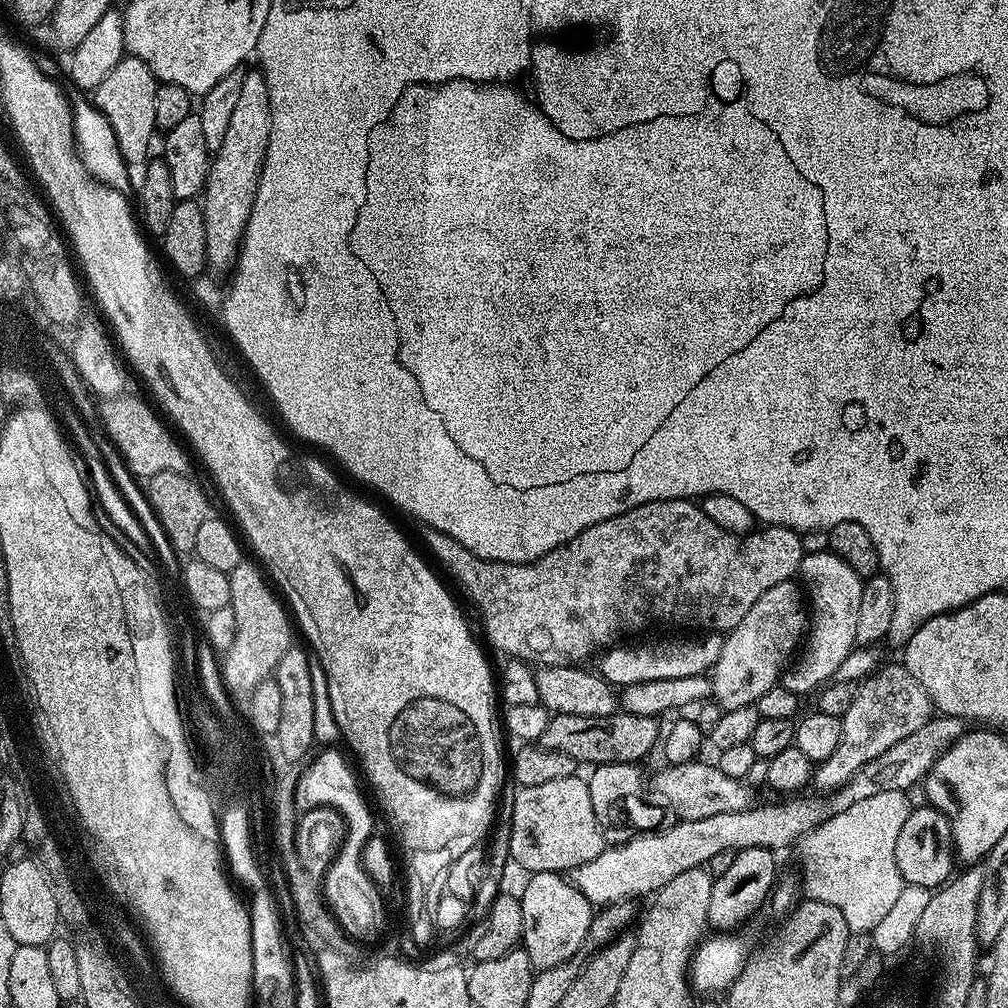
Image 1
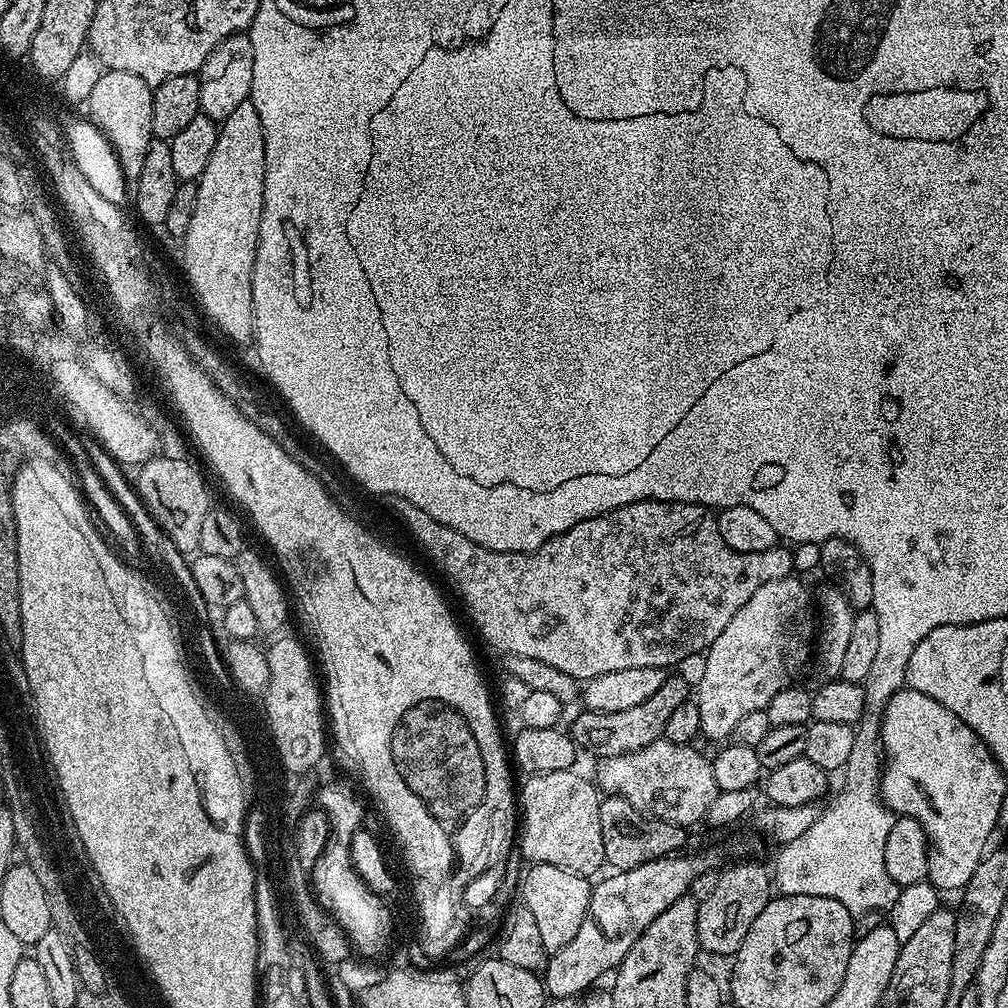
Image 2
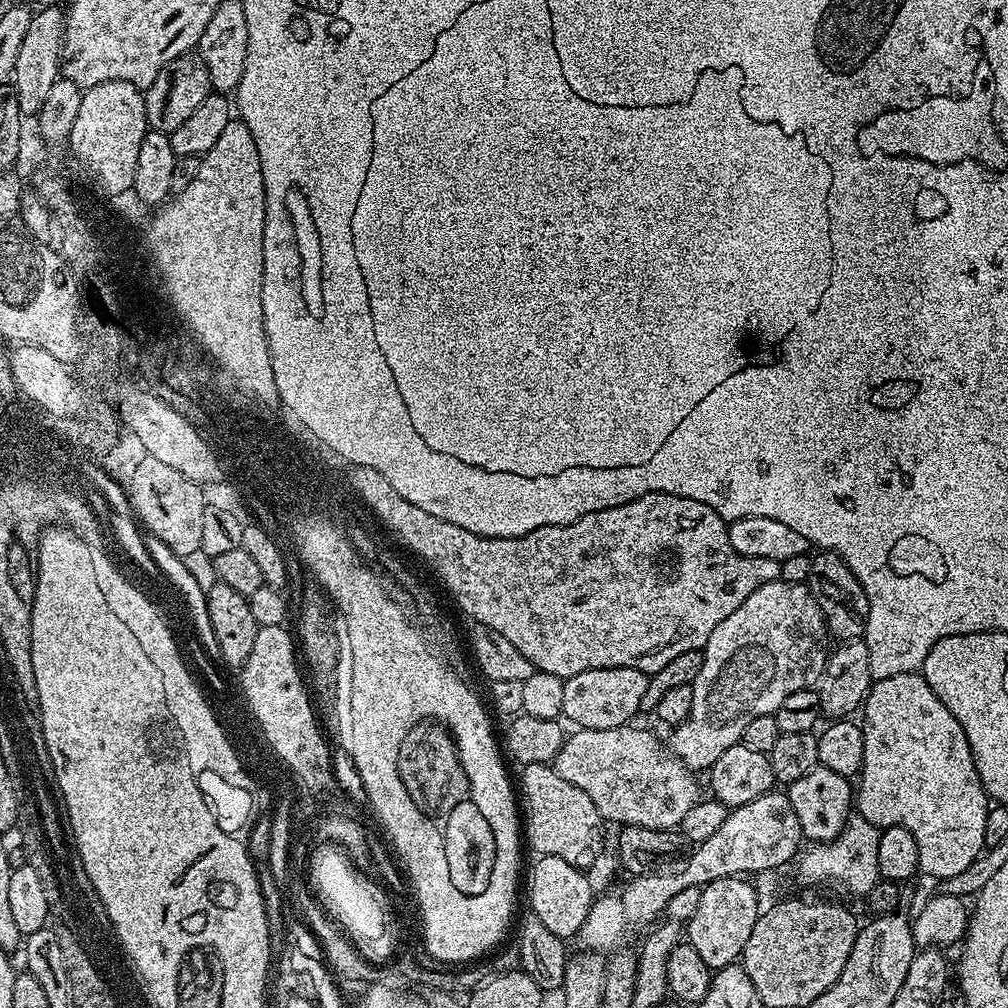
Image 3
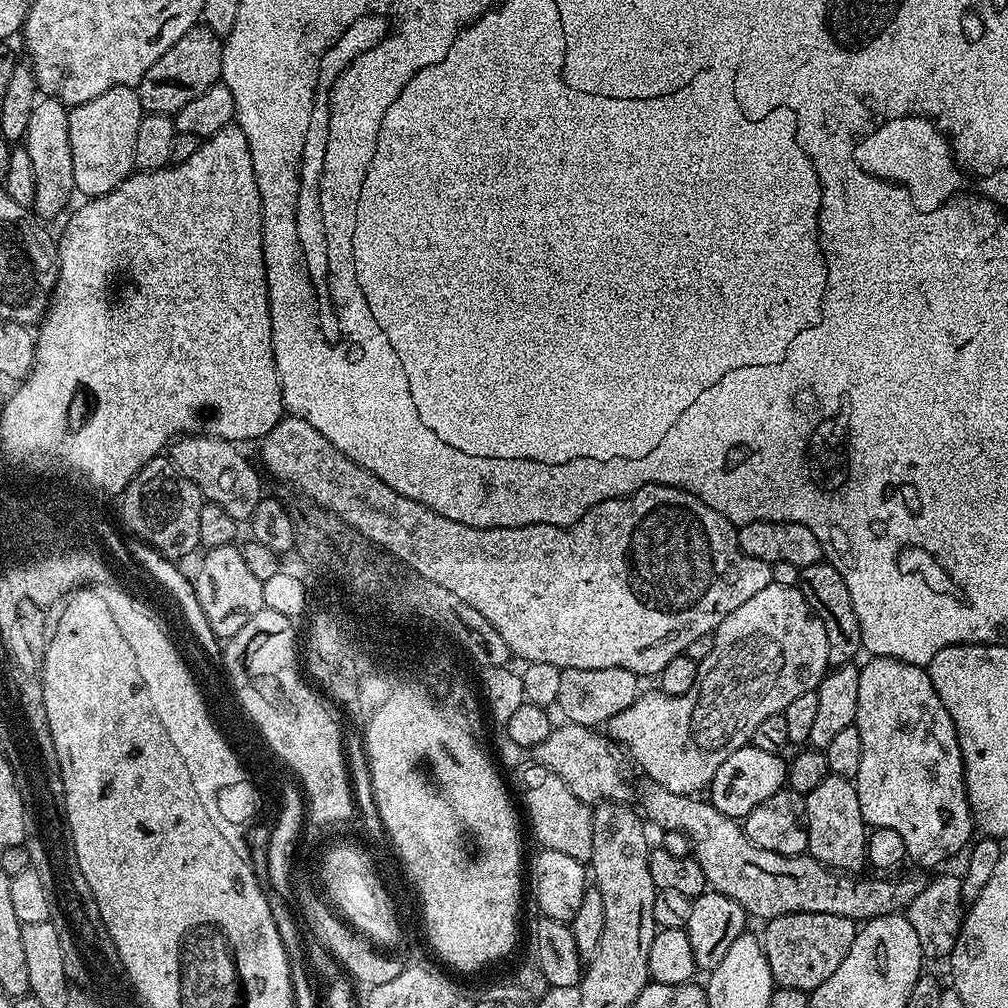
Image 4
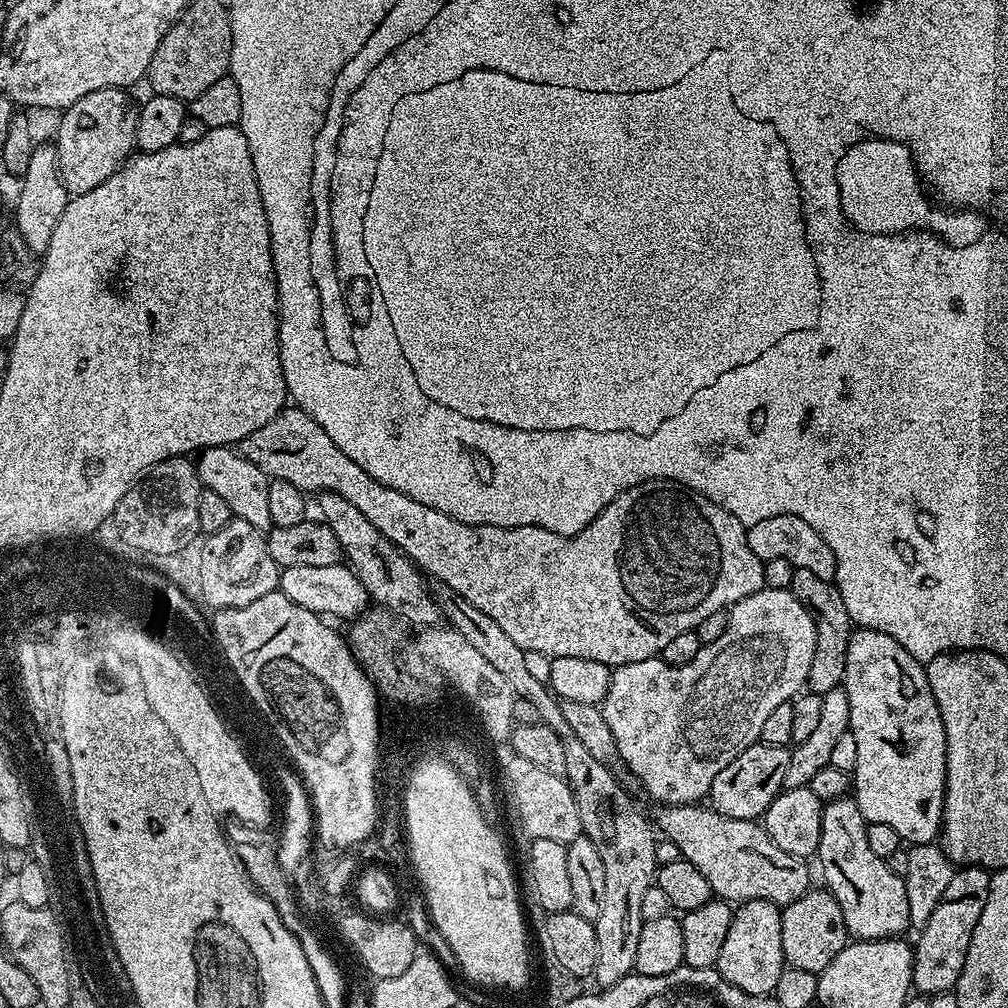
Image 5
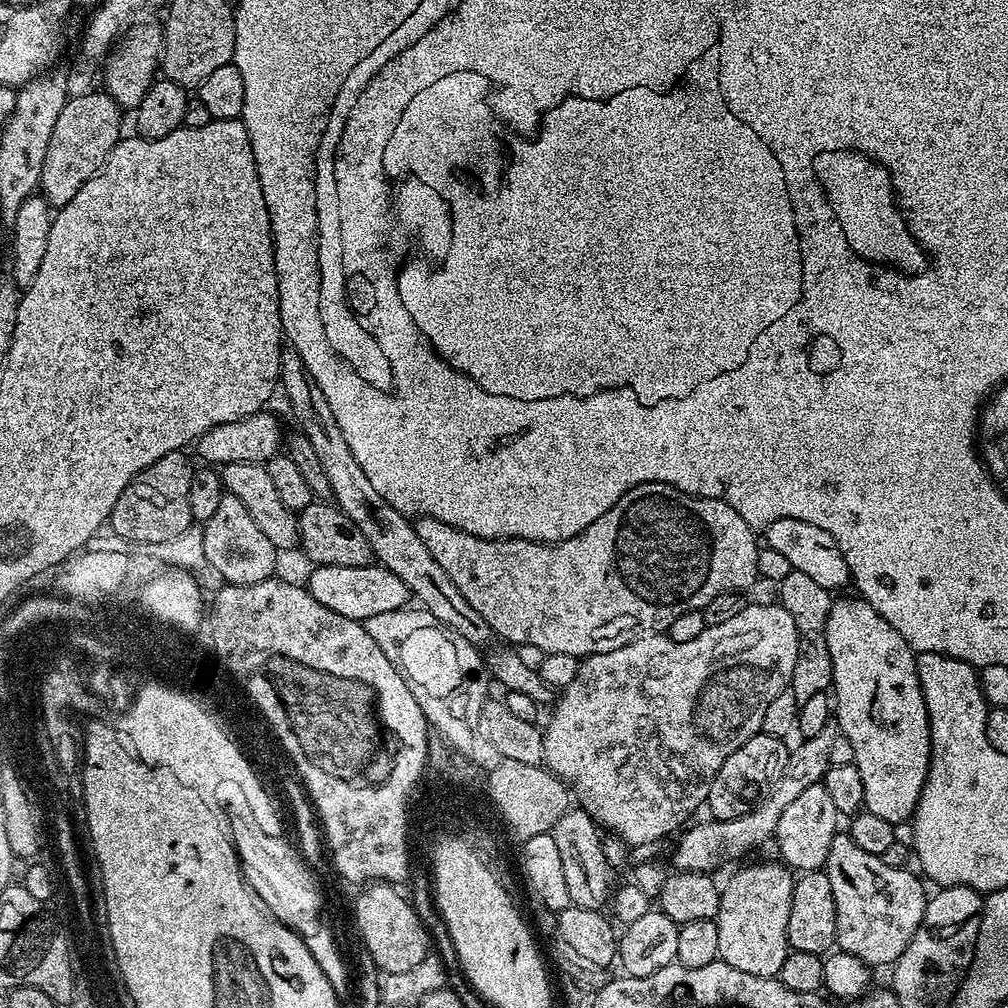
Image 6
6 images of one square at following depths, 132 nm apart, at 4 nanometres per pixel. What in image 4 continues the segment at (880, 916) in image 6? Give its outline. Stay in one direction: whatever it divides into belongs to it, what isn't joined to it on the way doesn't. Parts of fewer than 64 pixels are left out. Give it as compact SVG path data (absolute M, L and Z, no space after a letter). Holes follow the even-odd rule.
M829 774L828 777L826 777L822 782L818 782L818 786L814 786L814 790L810 790L809 792L806 793L804 796L804 813L806 814L806 822L808 823L808 850L807 850L807 855L811 856L812 858L816 859L818 863L822 863L828 866L830 869L835 869L835 870L843 870L845 873L855 873L857 870L860 869L855 869L855 868L860 868L860 867L865 867L866 864L866 857L868 855L868 833L869 829L866 827L864 823L864 819L862 818L862 806L858 806L858 794L856 793L856 786L855 783L849 777L846 776L834 776Z

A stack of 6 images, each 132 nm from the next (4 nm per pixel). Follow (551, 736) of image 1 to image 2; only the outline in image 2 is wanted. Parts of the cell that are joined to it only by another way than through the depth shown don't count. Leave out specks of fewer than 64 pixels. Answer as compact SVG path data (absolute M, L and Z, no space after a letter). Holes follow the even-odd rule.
M668 674L665 675L662 686L658 686L658 694L646 698L646 702L633 706L631 710L622 710L614 714L580 710L572 720L570 735L581 749L589 748L596 758L637 752L663 737L666 721L674 714L675 708L682 706L682 702L686 702L689 698L687 682L680 676Z

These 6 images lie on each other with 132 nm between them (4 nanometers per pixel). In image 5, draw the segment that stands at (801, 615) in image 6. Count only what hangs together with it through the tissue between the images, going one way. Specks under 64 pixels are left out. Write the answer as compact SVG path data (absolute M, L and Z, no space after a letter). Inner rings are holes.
M797 568L794 574L790 591L808 607L816 627L814 662L810 662L807 691L823 694L841 687L846 674L846 646L850 646L850 638L854 631L852 619L846 610L846 602L842 602L842 594L836 589L833 581L817 578L814 574L810 574L810 570L801 568Z

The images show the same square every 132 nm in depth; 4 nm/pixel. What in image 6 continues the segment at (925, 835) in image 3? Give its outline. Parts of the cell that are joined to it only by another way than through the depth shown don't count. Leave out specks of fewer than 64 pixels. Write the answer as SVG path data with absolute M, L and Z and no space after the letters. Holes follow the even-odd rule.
M863 598L855 599L833 599L832 609L824 623L826 650L830 650L832 659L834 720L839 735L850 738L850 746L854 746L852 762L858 774L862 774L864 808L870 814L878 814L878 818L886 818L886 822L896 825L911 821L928 777L932 753L930 722L916 673L916 656L906 638L902 638L902 634L898 634L898 630L894 630L894 626L890 626L878 610L874 610L874 606L867 604Z

